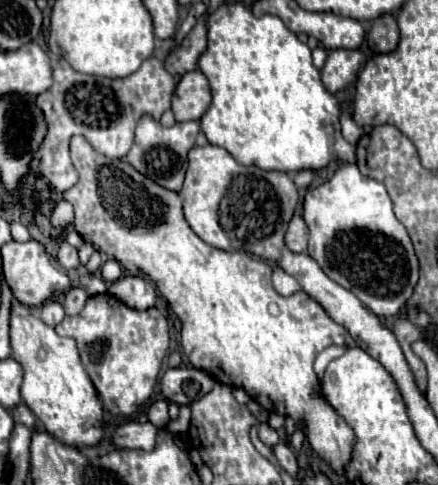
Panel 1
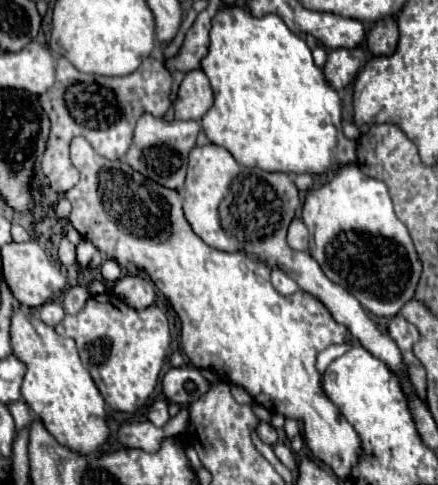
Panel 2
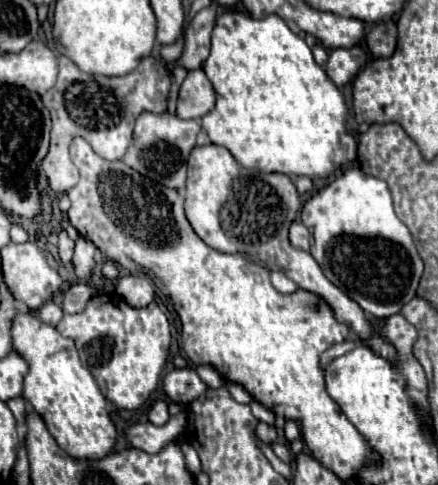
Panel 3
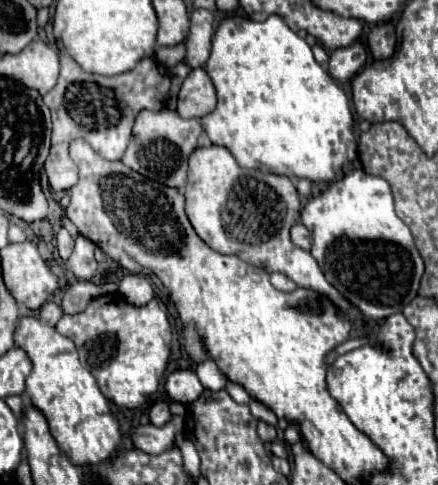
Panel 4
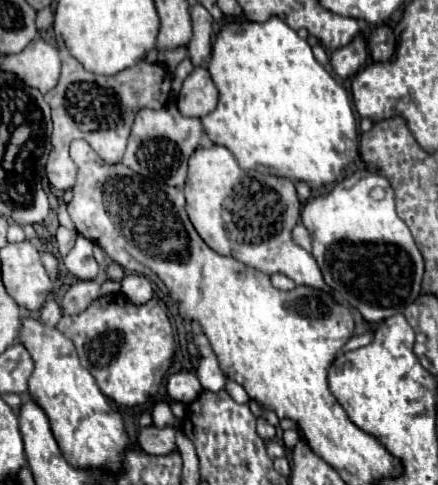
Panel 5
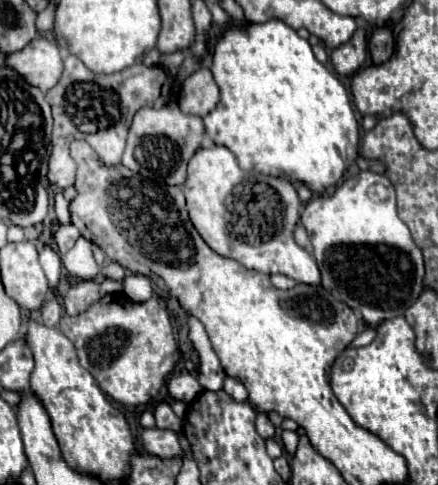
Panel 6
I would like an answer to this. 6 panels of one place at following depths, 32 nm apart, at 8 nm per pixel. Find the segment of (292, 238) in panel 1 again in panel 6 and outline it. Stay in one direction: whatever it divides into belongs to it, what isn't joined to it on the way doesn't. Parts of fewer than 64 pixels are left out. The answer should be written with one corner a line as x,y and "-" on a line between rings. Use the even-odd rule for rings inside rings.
298,224
298,226
296,226
296,230
294,230
294,240
296,240
296,244
300,244
306,252
312,252
310,236
308,236
308,232
306,232
306,228
304,228
302,224

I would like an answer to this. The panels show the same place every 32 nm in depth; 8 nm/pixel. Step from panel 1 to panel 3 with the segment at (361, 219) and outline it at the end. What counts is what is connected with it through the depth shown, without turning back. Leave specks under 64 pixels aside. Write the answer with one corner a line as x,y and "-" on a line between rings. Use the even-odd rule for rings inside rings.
346,168
328,186
312,194
302,208
302,222
312,232
310,254
326,278
348,290
366,314
388,318
416,296
422,276
422,260
408,228
392,208
392,196
384,180
366,176
360,168

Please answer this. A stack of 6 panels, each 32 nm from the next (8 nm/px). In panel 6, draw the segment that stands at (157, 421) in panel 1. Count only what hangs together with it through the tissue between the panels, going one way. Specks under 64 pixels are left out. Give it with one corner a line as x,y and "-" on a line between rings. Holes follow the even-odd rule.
160,402
154,408
154,418
156,418
156,428
170,428
174,432
182,430
182,418
178,418
166,402

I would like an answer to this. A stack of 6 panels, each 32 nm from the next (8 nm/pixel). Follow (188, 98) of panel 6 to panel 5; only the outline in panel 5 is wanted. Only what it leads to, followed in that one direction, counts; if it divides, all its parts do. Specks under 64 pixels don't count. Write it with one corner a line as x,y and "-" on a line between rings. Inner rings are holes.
194,68
194,72
184,80
178,94
178,108
182,116
202,118
212,112
218,104
218,90
206,68

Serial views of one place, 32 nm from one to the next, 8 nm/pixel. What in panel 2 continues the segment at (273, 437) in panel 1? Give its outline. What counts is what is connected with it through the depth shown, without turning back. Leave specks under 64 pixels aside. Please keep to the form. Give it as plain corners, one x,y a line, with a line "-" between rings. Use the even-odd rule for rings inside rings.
260,422
258,424
258,428
256,428
256,432
258,432
258,436
260,436
260,440
262,442
266,442
266,444
276,444
276,440
278,440
278,434
276,434
276,430
268,424
268,422

